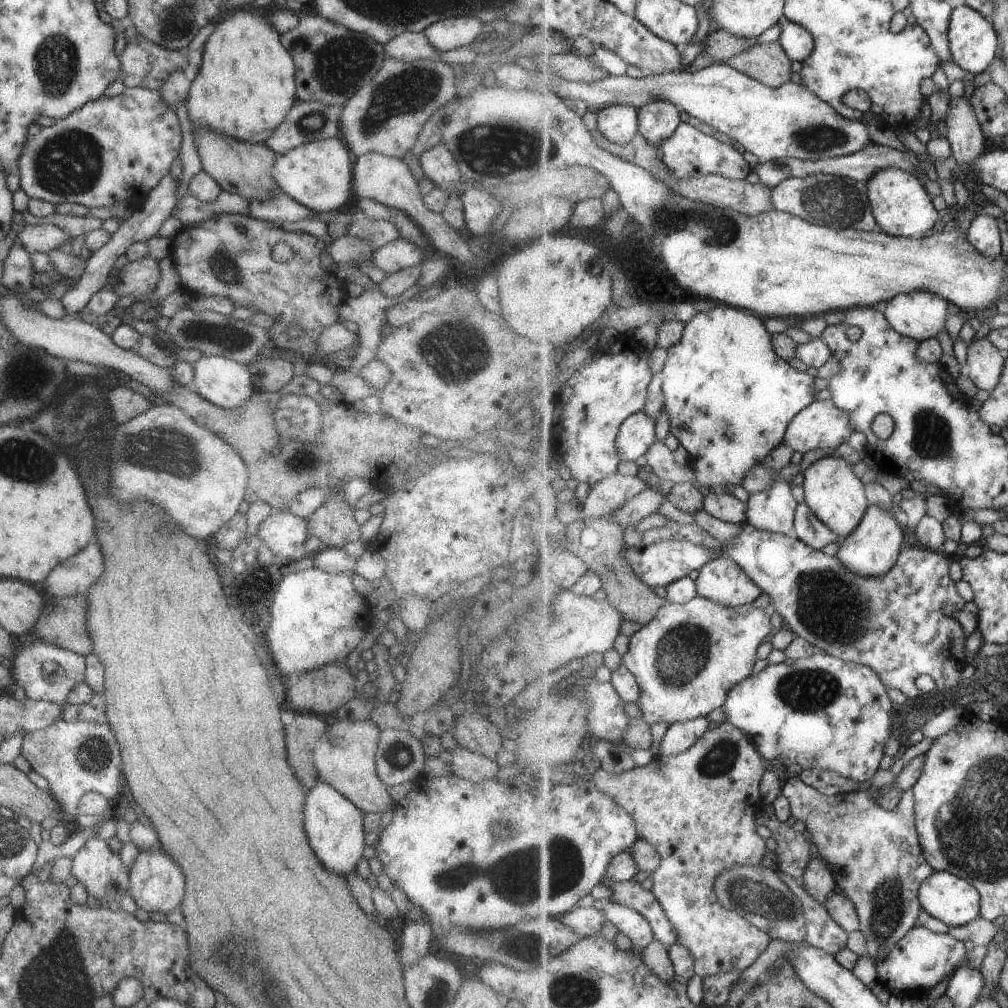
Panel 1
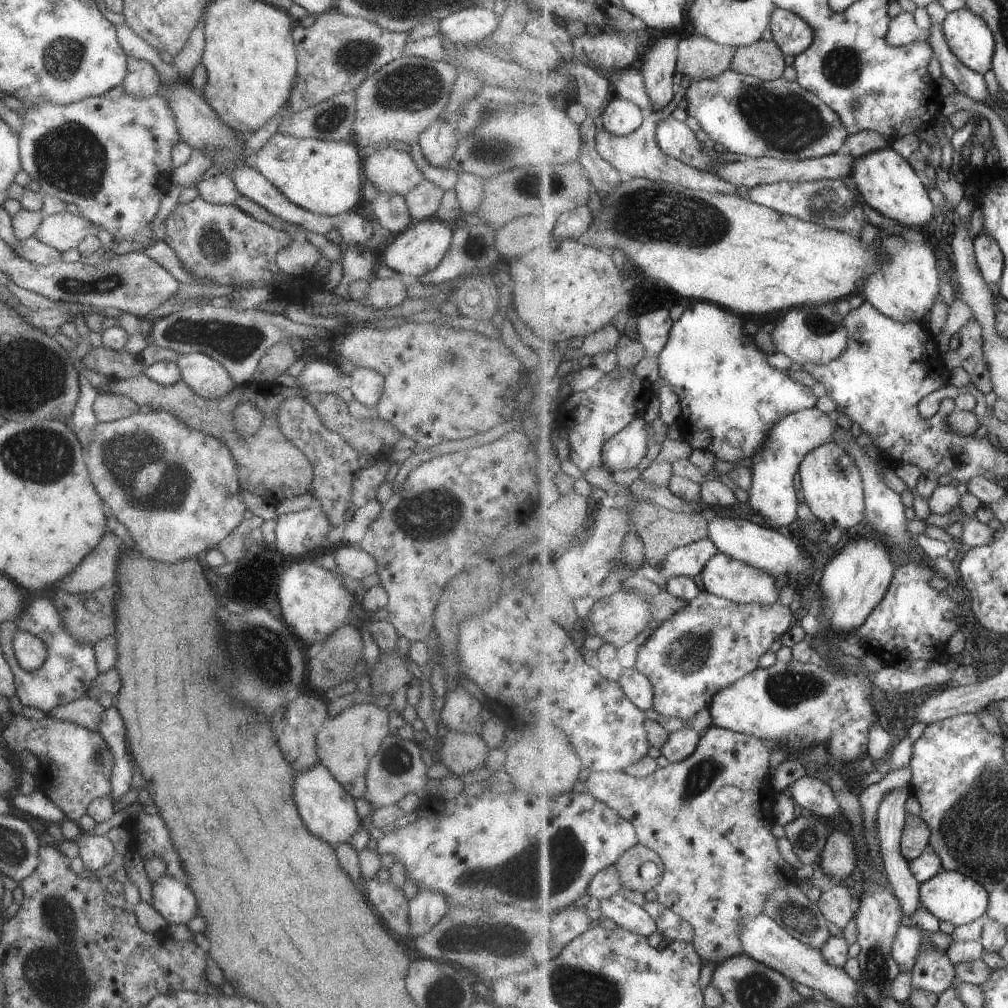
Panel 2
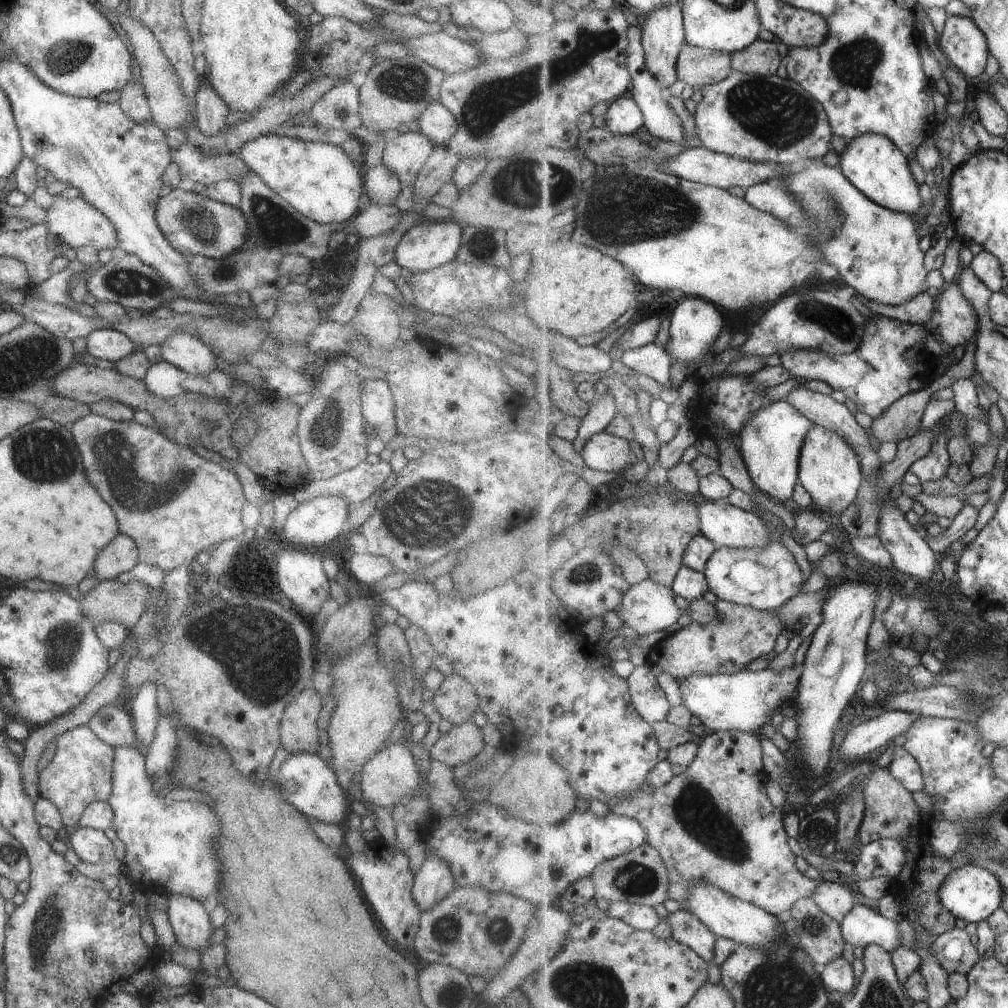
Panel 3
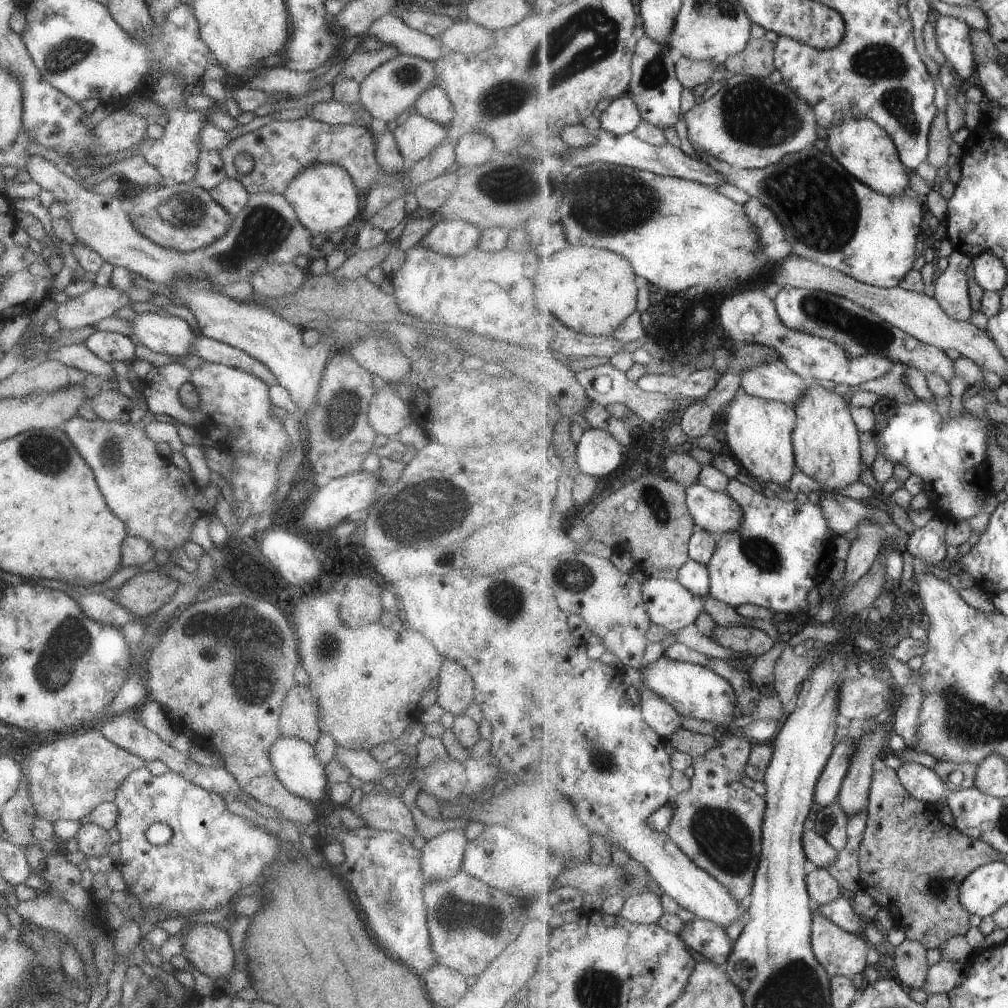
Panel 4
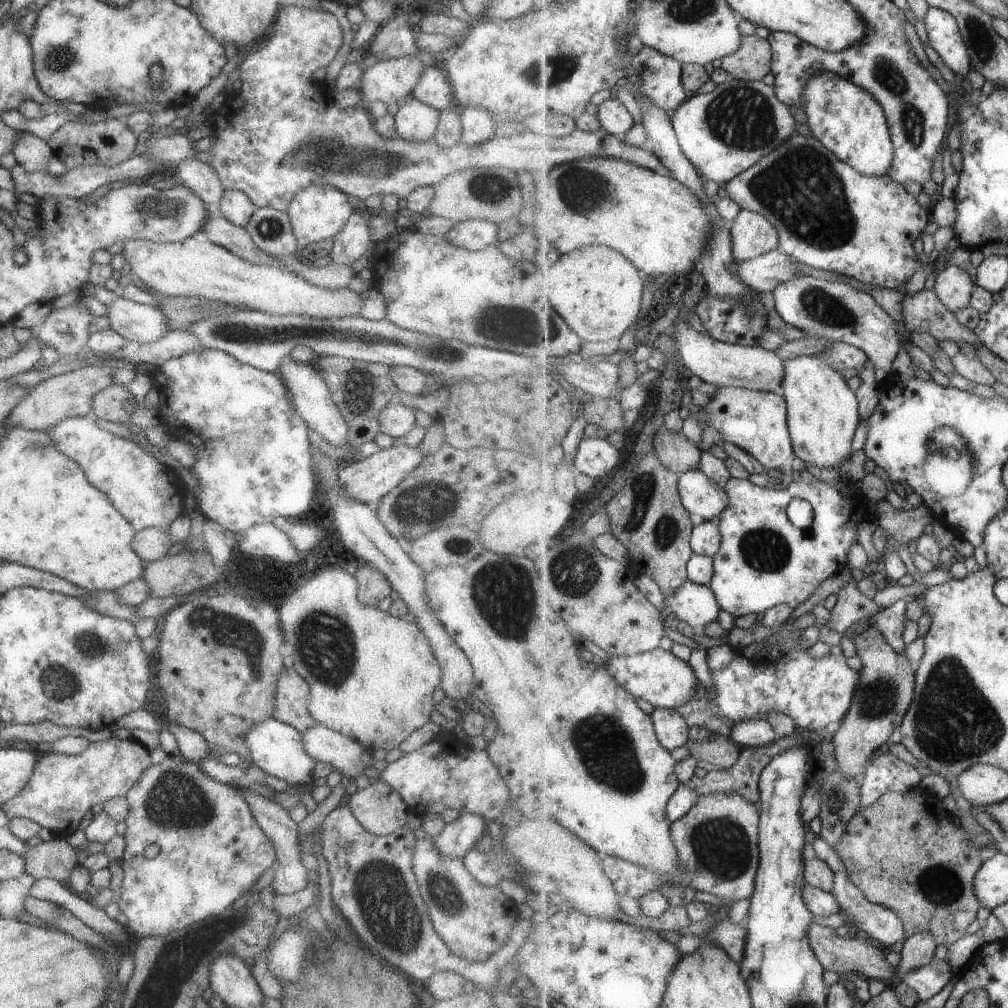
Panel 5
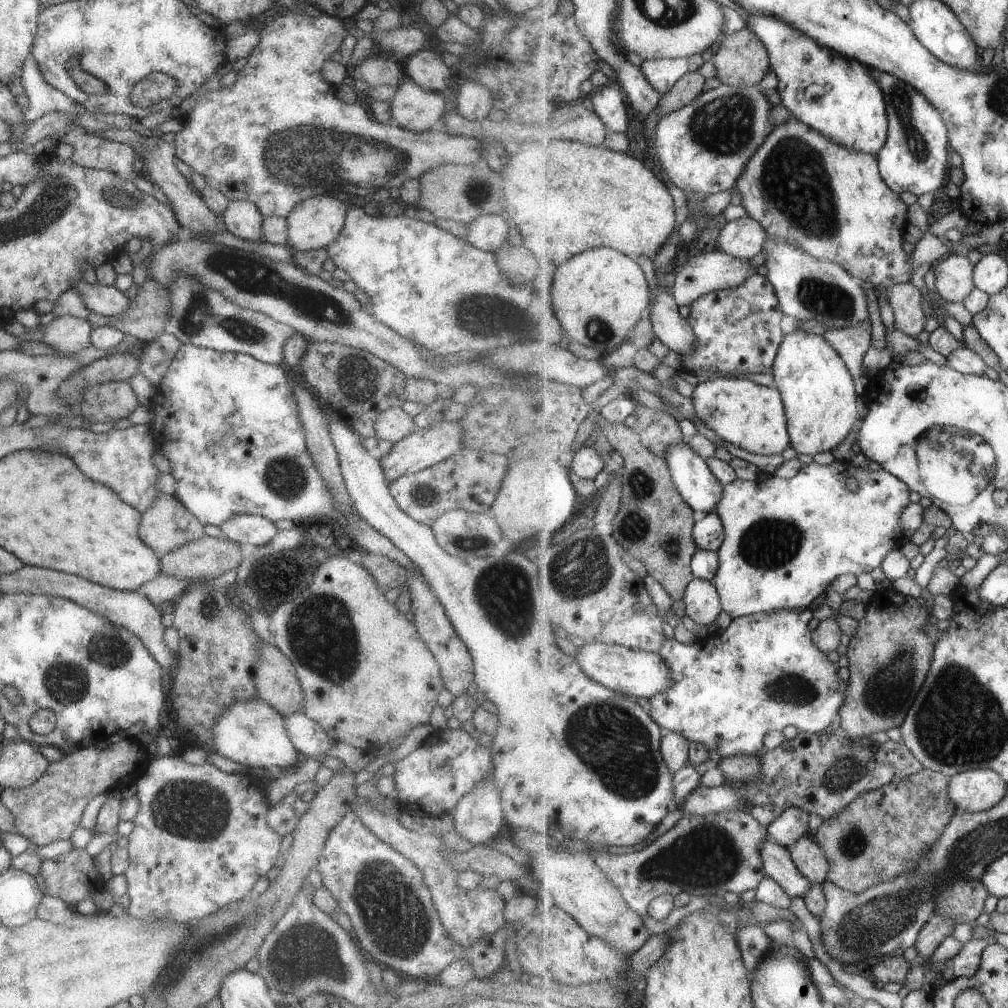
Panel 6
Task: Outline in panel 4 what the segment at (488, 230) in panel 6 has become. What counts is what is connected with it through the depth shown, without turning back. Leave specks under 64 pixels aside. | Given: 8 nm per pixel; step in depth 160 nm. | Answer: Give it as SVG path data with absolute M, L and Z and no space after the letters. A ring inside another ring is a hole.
M442 219L419 240L418 244L425 250L441 256L460 256L467 250L475 249L479 238L481 228L469 222Z

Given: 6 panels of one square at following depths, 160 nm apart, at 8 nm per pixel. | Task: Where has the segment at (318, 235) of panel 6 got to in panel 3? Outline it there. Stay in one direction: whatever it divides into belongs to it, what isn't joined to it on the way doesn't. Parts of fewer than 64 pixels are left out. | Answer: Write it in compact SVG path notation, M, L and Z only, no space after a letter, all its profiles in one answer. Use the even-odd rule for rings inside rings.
M270 134L244 142L235 155L265 186L305 218L329 224L349 221L358 211L364 192L361 176L352 158L337 145Z

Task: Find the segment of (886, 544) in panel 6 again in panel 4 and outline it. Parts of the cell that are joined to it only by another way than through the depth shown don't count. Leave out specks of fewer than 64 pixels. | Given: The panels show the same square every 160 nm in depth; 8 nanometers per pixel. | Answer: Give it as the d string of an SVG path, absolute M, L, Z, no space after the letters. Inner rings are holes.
M733 479L727 486L726 494L740 504L745 514L745 522L733 532L721 534L712 561L709 562L711 574L710 596L733 609L745 604L753 604L773 611L776 614L807 614L809 608L809 590L819 586L824 579L830 577L834 565L835 544L838 535L827 538L832 529L829 518L825 516L825 508L820 503L800 503L792 496L771 495L767 491L757 491L751 486Z

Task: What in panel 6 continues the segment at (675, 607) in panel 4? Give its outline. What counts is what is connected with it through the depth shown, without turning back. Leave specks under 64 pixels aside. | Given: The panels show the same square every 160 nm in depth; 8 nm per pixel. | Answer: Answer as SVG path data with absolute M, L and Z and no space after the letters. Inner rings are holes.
M695 577L682 600L687 604L686 616L695 624L709 626L723 612L720 592L712 581Z

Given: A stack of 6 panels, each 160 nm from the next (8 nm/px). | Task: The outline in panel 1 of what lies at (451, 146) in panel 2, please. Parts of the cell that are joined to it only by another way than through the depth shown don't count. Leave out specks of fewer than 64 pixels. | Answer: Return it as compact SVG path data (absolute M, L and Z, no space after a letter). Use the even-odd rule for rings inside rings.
M439 142L432 146L429 150L422 152L418 161L424 177L435 189L443 191L448 197L459 196L460 198L457 189L465 180L445 145Z

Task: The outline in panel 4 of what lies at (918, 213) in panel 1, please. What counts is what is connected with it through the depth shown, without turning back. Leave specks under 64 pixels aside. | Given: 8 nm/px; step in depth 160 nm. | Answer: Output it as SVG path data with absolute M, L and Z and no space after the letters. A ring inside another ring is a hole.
M841 113L839 120L828 129L826 145L836 160L865 186L880 194L903 194L909 191L909 176L894 141L884 127L868 117Z

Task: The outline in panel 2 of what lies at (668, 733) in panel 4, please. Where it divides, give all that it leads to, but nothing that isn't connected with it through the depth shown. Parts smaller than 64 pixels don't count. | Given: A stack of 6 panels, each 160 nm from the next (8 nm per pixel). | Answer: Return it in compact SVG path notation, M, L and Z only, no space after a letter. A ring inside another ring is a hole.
M633 667L626 669L625 674L621 676L618 683L624 688L625 695L641 710L654 710L655 688L653 688L651 680L643 672L639 672Z

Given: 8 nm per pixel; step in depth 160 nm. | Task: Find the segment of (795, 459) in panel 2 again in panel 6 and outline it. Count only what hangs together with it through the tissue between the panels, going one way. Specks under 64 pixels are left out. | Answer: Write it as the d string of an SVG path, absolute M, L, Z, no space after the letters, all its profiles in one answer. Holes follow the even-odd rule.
M724 378L701 383L693 392L698 418L724 441L755 455L780 455L792 447L784 399L776 388L760 386L751 380Z

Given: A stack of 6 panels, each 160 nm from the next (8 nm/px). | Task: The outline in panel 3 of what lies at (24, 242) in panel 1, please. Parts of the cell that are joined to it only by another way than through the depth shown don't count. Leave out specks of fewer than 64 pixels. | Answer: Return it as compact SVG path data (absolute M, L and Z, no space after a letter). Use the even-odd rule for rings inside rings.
M54 195L49 208L46 208L46 217L44 223L47 227L47 232L51 236L55 236L73 249L82 246L92 246L96 251L100 248L110 248L116 250L116 234L113 226L104 214L101 214L96 208L93 208L88 202L85 202L81 197L66 199Z

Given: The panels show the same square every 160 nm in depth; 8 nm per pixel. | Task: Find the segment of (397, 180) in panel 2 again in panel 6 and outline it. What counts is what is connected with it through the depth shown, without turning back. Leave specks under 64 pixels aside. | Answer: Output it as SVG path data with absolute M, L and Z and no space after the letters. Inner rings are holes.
M404 76L393 98L388 102L391 121L394 125L412 132L430 131L433 124L442 118L445 96L416 86Z

